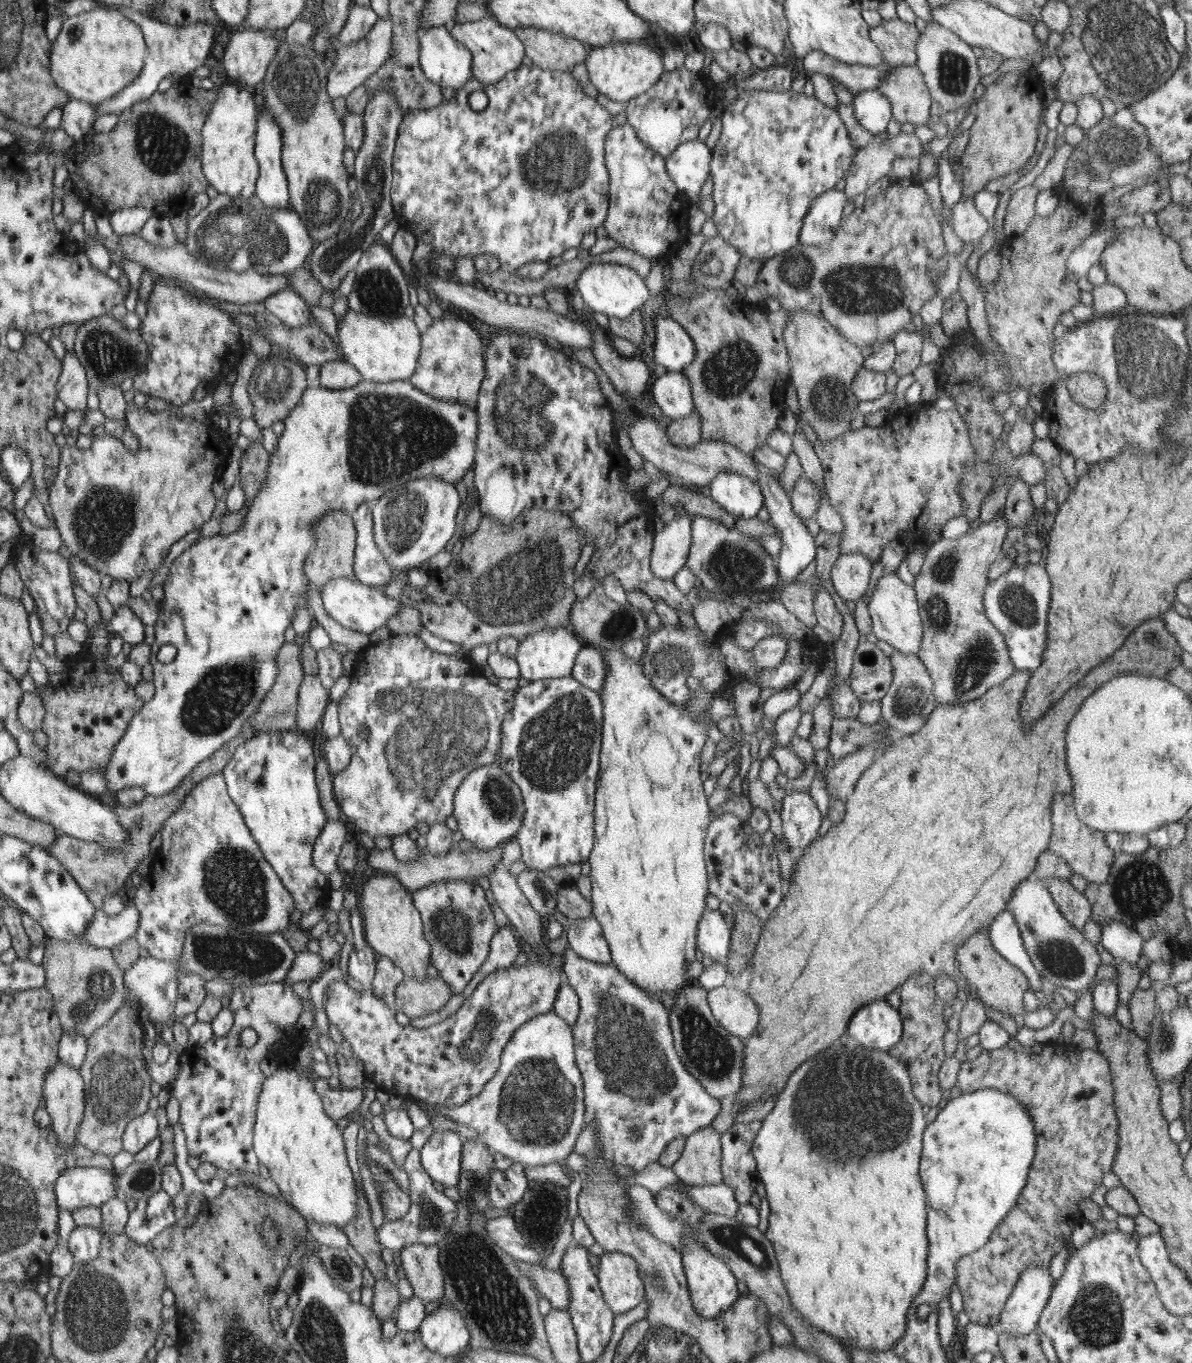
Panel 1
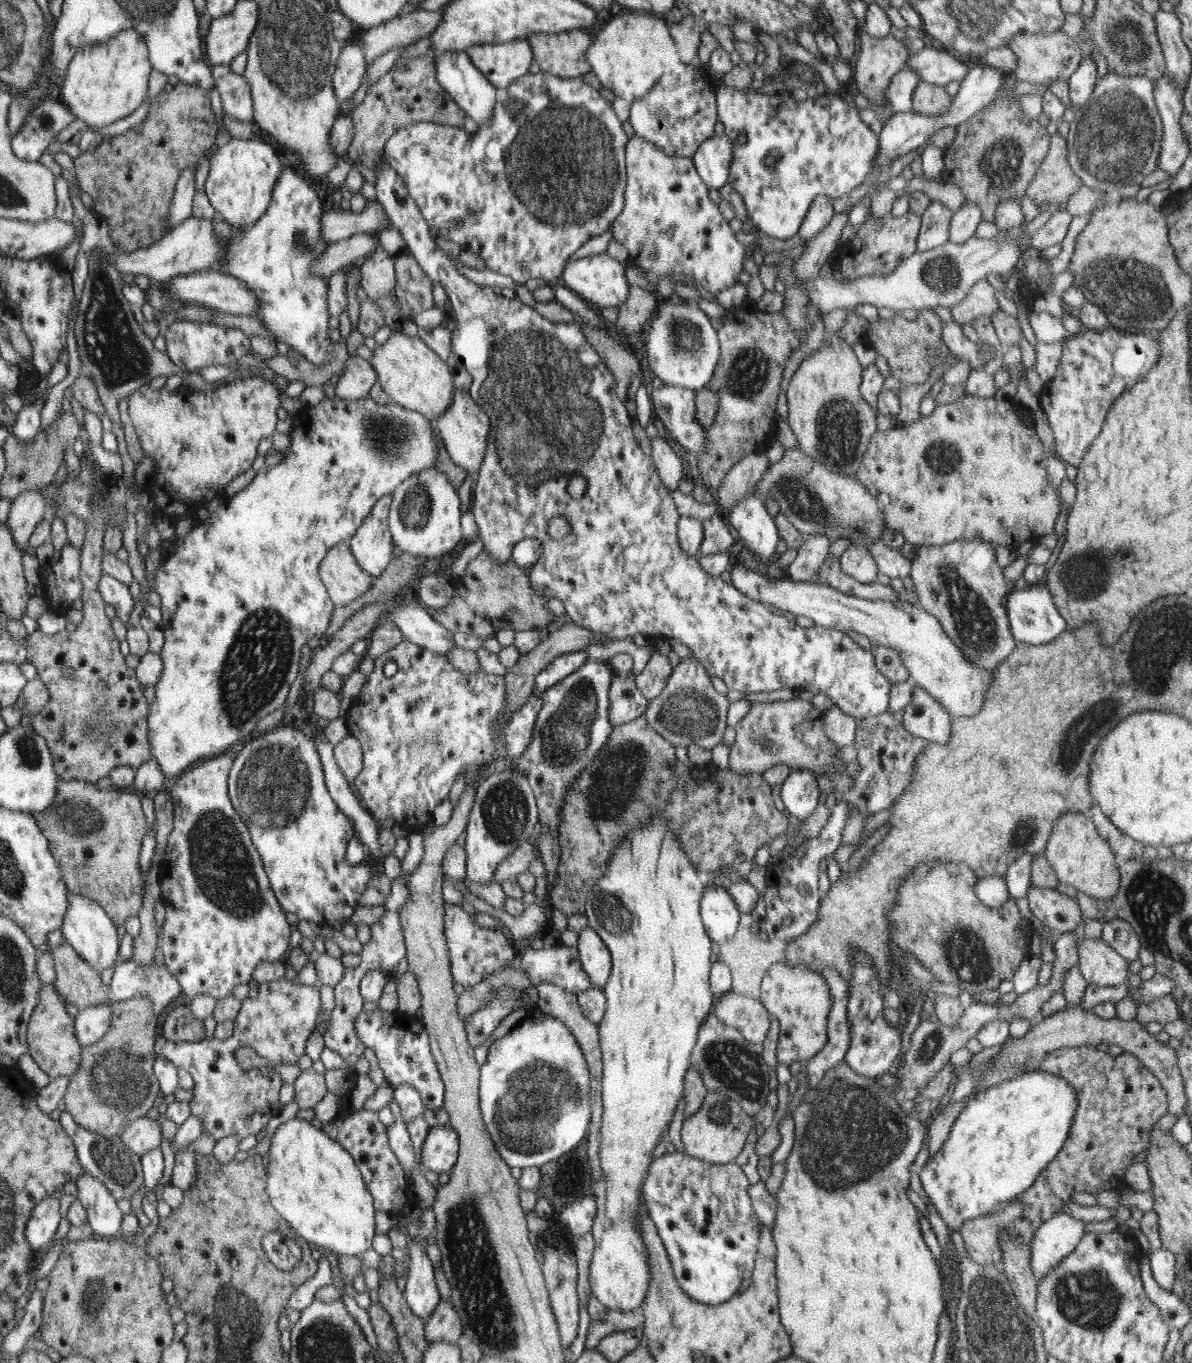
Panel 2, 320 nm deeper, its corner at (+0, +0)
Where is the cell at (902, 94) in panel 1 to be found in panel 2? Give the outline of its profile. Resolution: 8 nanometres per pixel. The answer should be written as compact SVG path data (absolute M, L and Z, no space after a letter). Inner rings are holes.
M920 81L912 96L912 112L926 116L938 117L952 107L953 98L944 86L936 86Z

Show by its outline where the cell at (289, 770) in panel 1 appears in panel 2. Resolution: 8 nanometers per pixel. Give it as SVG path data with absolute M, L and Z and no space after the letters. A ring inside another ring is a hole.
M281 726L275 730L270 730L264 734L255 734L250 742L240 744L235 750L235 762L233 762L230 777L229 777L229 790L231 803L235 808L235 811L240 815L240 818L244 821L246 826L252 826L251 841L256 842L256 850L260 850L260 854L264 854L264 868L267 870L268 878L271 881L272 890L275 891L277 899L283 903L284 910L296 914L299 920L308 920L308 922L316 922L322 926L324 922L333 922L334 920L342 920L342 918L348 918L354 908L358 906L358 899L366 890L368 881L370 880L370 857L366 858L358 866L352 866L348 862L346 855L347 846L354 834L352 830L352 822L348 820L348 815L344 814L344 811L339 809L339 805L335 802L335 799L331 797L330 788L327 784L324 784L324 775L322 774L322 765L320 764L319 751L317 746L314 746L314 742L304 736L302 732L294 730L294 728L285 728Z

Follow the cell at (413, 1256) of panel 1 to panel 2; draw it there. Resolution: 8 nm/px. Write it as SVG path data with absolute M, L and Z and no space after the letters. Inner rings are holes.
M440 1301L439 1306L425 1323L425 1338L430 1344L446 1342L456 1345L463 1336L459 1312L450 1301Z

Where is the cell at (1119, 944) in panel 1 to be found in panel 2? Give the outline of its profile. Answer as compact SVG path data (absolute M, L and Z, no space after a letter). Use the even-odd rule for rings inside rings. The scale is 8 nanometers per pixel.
M1112 917L1101 926L1101 939L1116 950L1120 956L1123 956L1129 963L1139 958L1141 942L1129 922Z

